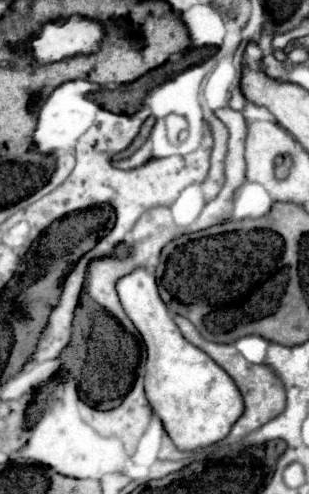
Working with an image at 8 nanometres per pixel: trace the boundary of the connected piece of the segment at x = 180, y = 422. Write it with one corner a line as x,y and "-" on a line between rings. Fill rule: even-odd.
139,266
121,276
117,280
117,294
125,314
131,318
147,346
145,394
173,444
179,450
197,450
225,438
243,410
243,398
235,382
205,352
181,336
165,302
159,298
151,270

